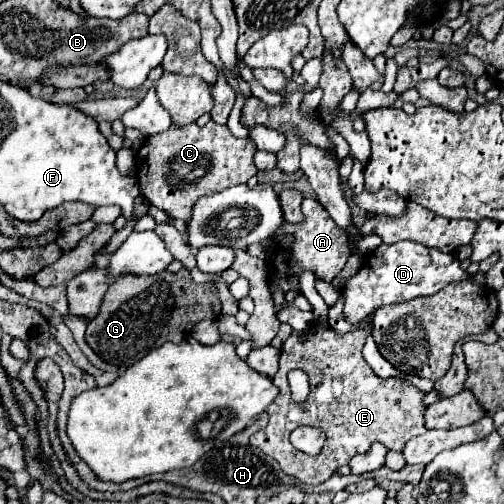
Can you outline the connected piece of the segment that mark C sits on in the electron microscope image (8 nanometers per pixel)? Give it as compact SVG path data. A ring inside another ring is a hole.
M213 121L205 127L199 127L197 123L187 127L169 127L159 135L147 137L143 147L137 151L137 181L141 195L149 205L163 209L169 217L187 221L199 195L247 183L257 175L253 153L255 143L251 139L239 139L229 131L229 127Z

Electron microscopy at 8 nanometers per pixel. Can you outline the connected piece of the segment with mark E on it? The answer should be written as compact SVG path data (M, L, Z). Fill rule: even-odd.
M315 323L303 333L303 343L299 343L299 333L295 331L285 341L279 357L279 371L273 377L273 385L279 389L275 399L279 409L269 417L267 427L253 433L249 439L253 447L259 447L265 455L271 455L283 467L283 473L297 477L307 485L319 485L327 481L337 467L347 465L347 461L355 455L369 451L375 441L383 443L387 449L403 451L403 443L407 443L407 439L427 431L423 427L423 393L401 379L377 377L365 363L361 349L369 333L371 331L365 329L353 329L339 335L333 329L323 329ZM291 369L305 371L311 385L307 399L299 407L291 399L287 385L287 373ZM299 425L317 425L327 433L325 447L319 455L311 457L291 447L289 433Z

